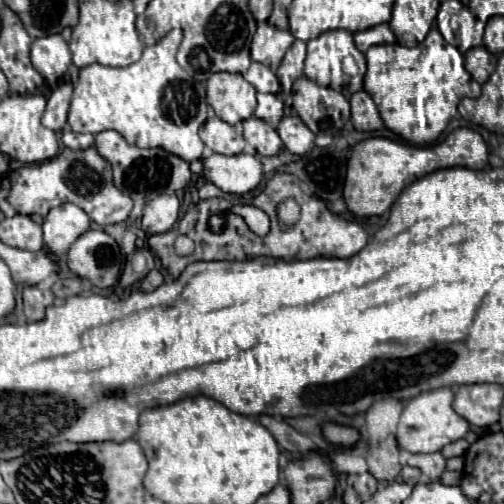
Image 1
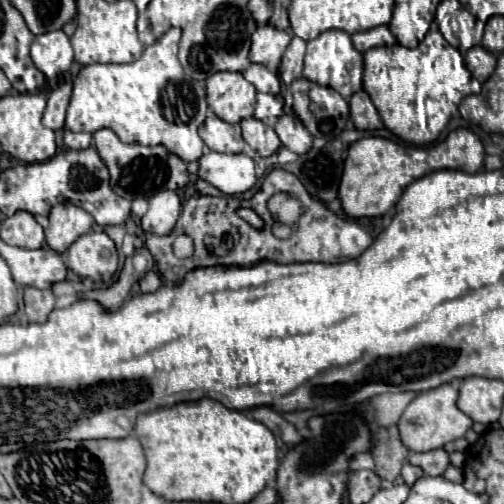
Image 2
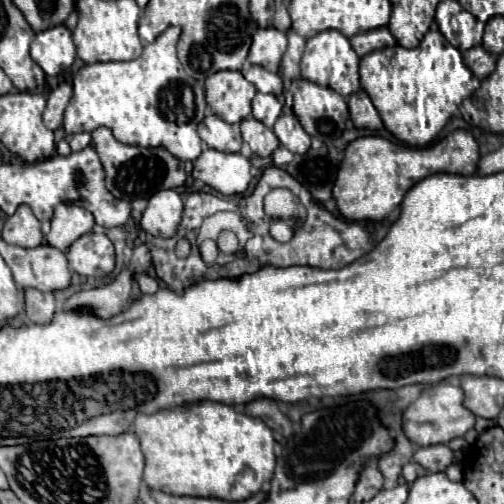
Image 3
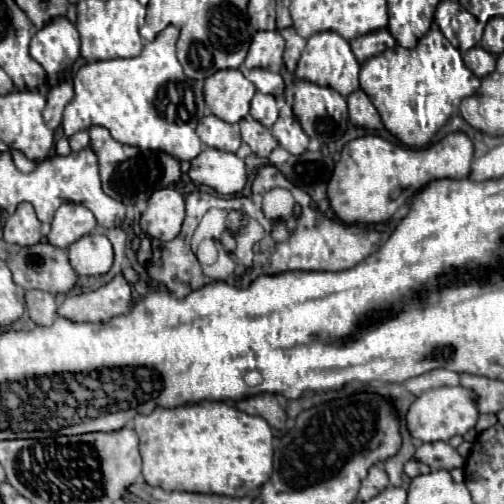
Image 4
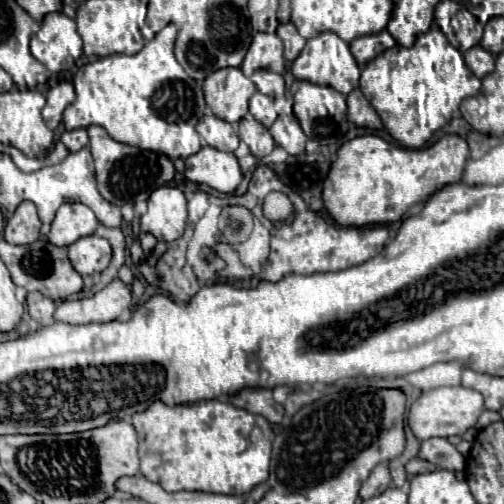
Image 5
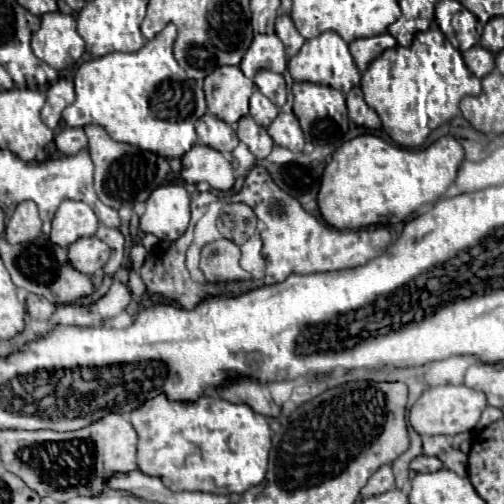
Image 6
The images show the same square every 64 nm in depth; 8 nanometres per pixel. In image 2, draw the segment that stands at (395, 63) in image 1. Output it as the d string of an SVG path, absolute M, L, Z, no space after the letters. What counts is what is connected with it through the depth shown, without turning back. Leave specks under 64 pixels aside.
M430 28L426 38L416 46L416 48L404 48L400 44L394 46L382 46L382 48L370 48L364 54L364 90L368 92L372 104L376 104L376 110L380 112L380 118L384 120L386 128L396 134L398 138L416 144L416 146L426 146L434 142L452 114L458 112L458 104L462 98L480 92L480 82L472 78L468 72L462 54L452 48L444 36L440 34L438 28Z

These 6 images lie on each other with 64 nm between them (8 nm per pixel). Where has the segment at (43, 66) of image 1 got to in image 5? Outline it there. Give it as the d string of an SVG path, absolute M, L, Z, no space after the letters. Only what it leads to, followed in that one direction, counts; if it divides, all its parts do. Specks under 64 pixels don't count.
M62 12L44 16L40 30L30 40L30 52L52 72L72 68L72 60L76 62L82 54L76 22Z

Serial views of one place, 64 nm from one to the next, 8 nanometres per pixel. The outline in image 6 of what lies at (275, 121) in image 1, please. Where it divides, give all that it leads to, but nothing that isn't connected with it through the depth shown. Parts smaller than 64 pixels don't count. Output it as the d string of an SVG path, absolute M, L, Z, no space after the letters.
M254 90L252 98L250 98L250 116L260 126L268 126L278 116L278 108L260 90Z

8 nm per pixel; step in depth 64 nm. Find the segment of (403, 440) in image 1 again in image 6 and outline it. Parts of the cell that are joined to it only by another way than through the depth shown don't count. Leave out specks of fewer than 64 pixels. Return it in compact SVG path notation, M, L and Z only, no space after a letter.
M444 384L444 386L432 386L432 388L428 388L418 398L418 402L412 406L408 420L414 426L414 430L420 432L420 434L454 436L454 434L460 434L460 432L474 430L484 408L486 408L486 396L484 396L484 392L472 390L468 386Z

